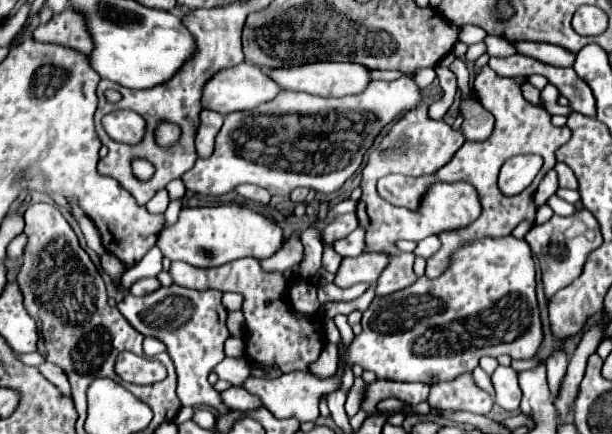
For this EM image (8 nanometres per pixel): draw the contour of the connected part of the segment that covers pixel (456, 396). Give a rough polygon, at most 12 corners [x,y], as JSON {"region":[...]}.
{"region":[[472,374],[434,384],[434,410],[488,414],[492,398]]}

